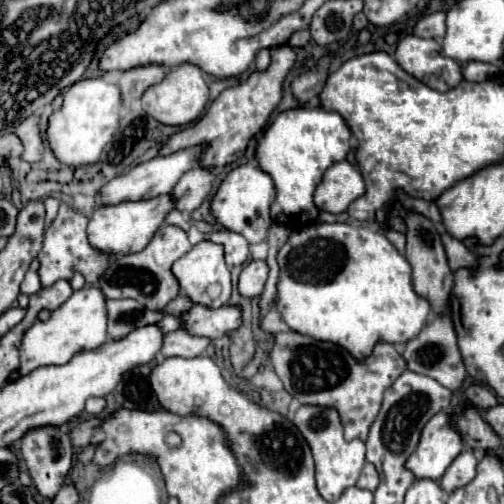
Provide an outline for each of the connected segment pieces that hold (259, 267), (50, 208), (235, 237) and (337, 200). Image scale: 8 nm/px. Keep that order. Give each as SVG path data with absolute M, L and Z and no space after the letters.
M252 260L250 264L244 266L244 270L240 272L238 278L238 292L244 298L256 298L260 296L264 282L268 276L268 264L260 262L260 260Z
M46 198L44 206L46 206L46 218L44 218L46 222L44 222L44 228L48 228L48 226L54 222L56 214L58 214L58 206L60 206L60 202L58 202L56 198Z
M216 230L216 232L206 234L204 240L214 242L214 244L220 244L220 246L224 248L228 268L240 266L240 264L244 264L246 258L248 258L248 248L250 248L250 244L244 240L244 236L240 236L240 234L236 234L236 232Z
M342 160L332 164L320 178L314 190L314 204L318 210L330 214L346 212L348 204L364 194L364 180L356 166Z

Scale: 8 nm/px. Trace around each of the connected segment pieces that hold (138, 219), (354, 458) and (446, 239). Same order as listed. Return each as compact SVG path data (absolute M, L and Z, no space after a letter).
M168 194L156 196L152 200L124 202L118 206L108 206L96 210L88 220L88 242L102 254L118 256L118 254L134 254L140 252L154 232L164 224L164 216L174 208L174 202Z
M300 406L296 416L294 416L294 424L296 428L302 432L302 436L306 438L312 456L314 456L314 464L316 464L316 486L320 496L326 502L334 502L340 498L340 494L354 486L362 468L364 468L364 442L362 440L352 440L346 442L342 436L342 424L338 418L338 412L332 408L320 408L320 406Z
M442 234L442 244L446 248L446 256L448 256L448 264L452 270L458 270L462 266L476 266L476 256L456 238L450 238L448 234Z

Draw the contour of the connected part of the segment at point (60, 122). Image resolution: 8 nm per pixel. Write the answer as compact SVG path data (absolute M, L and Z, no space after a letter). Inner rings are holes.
M102 78L78 80L64 92L64 104L48 118L48 146L52 154L66 166L84 166L98 162L104 146L112 140L120 120L120 90Z

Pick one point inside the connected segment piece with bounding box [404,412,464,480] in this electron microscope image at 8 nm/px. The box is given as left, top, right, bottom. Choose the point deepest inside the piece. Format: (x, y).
(439, 444)

